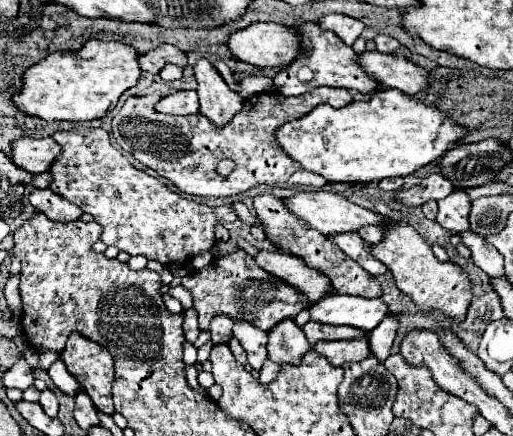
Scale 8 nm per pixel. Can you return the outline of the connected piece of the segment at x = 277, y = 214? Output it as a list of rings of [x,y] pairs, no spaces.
[[[263,193],[253,199],[253,207],[255,207],[261,223],[265,223],[267,239],[273,241],[275,245],[279,245],[281,251],[301,257],[309,267],[327,275],[337,293],[359,295],[359,297],[379,297],[381,295],[379,281],[373,275],[369,275],[365,269],[361,269],[339,247],[333,247],[333,243],[329,243],[329,239],[325,239],[325,235],[321,235],[319,231],[313,231],[307,223],[301,223],[301,219],[295,219],[295,215],[281,203],[281,199],[277,199],[269,193]]]

